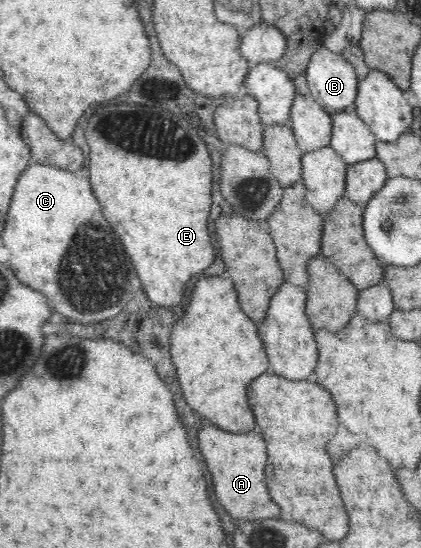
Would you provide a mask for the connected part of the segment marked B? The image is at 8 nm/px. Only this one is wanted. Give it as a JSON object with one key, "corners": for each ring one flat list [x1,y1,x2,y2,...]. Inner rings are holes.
{"corners":[[320,46,311,55,304,74,309,85,310,95,316,100,316,103,322,106,324,111,330,115,334,112,354,111,360,77,355,72,353,65,342,55]]}

